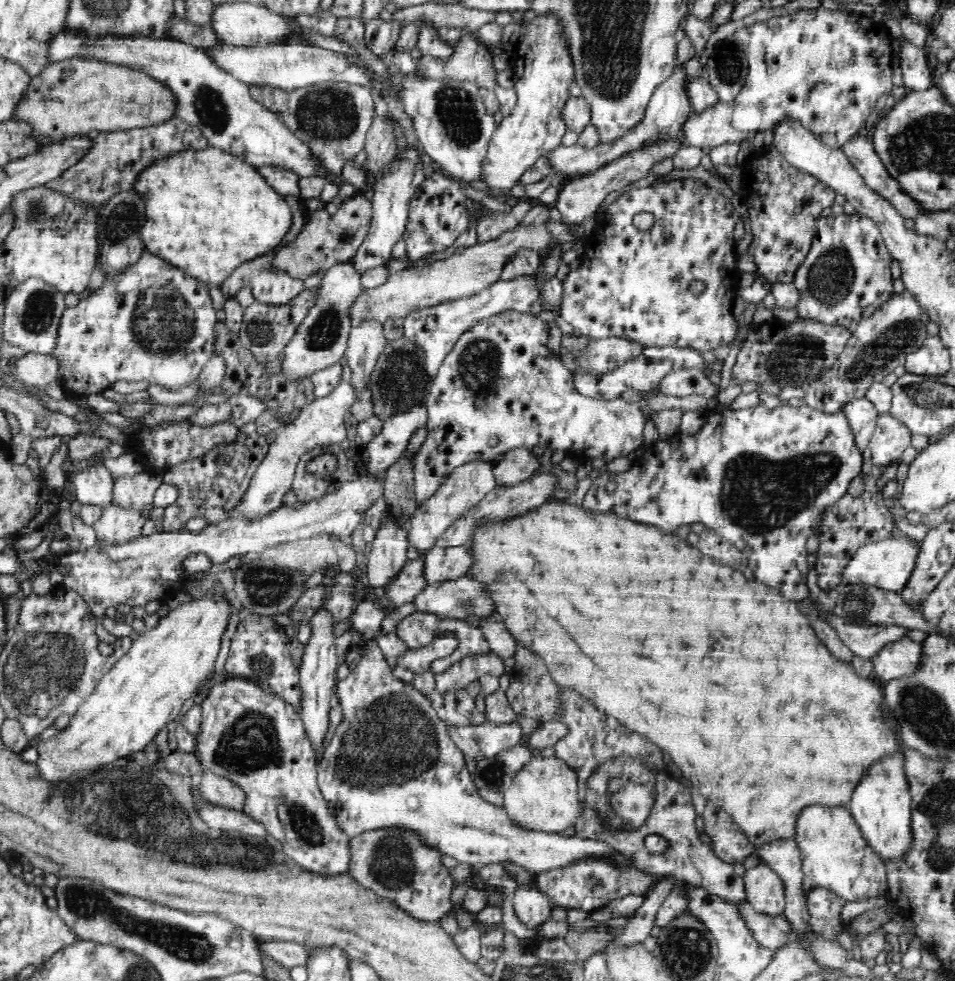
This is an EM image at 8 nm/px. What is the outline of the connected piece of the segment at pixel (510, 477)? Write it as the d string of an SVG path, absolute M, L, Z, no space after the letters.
M527 448L499 454L491 461L496 484L514 486L528 480L541 465L538 460Z

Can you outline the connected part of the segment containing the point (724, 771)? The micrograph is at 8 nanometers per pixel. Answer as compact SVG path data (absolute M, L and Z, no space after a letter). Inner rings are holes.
M566 502L560 506L539 506L524 516L502 524L480 526L470 547L478 564L474 564L469 574L484 581L486 587L490 584L488 589L496 594L498 619L508 626L521 646L530 648L546 662L556 685L577 690L600 711L654 741L656 746L670 755L675 768L678 766L682 770L680 774L683 781L696 786L707 800L721 806L756 849L778 840L794 839L798 816L808 806L847 806L860 780L865 778L874 764L903 754L904 745L900 744L898 734L886 724L882 716L882 708L886 704L880 681L874 676L860 676L851 662L841 660L830 652L808 626L805 615L798 608L800 604L784 598L778 589L756 580L747 580L741 571L716 564L712 566L712 562L698 546L692 547L677 534L666 534L654 526L622 520L614 514L590 514Z

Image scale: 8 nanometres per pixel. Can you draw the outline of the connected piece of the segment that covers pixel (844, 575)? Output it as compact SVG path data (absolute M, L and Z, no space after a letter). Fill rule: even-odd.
M905 535L865 544L854 552L848 564L842 569L839 580L846 584L870 584L900 594L914 568L919 544L920 542L914 542Z

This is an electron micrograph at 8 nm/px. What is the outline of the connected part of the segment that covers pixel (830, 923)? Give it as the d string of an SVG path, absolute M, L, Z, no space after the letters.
M815 888L807 892L806 904L810 913L809 928L822 933L828 939L838 938L840 932L846 930L841 912L846 901L836 897L826 888Z

